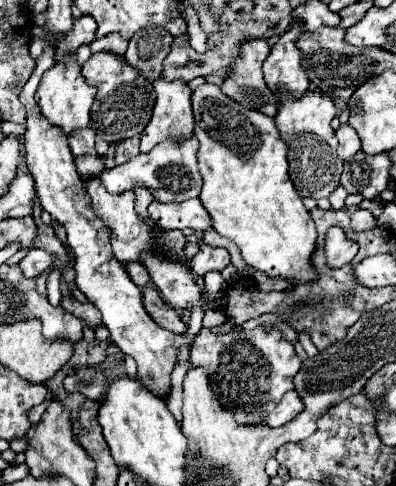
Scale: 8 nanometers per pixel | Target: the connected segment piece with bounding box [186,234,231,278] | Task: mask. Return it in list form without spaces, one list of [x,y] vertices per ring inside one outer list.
[[[195,234],[186,237],[189,242],[199,244],[199,252],[195,258],[191,258],[191,272],[197,276],[205,276],[207,272],[221,272],[225,266],[229,266],[229,252],[225,248],[215,248],[215,246],[207,246],[202,239]]]

